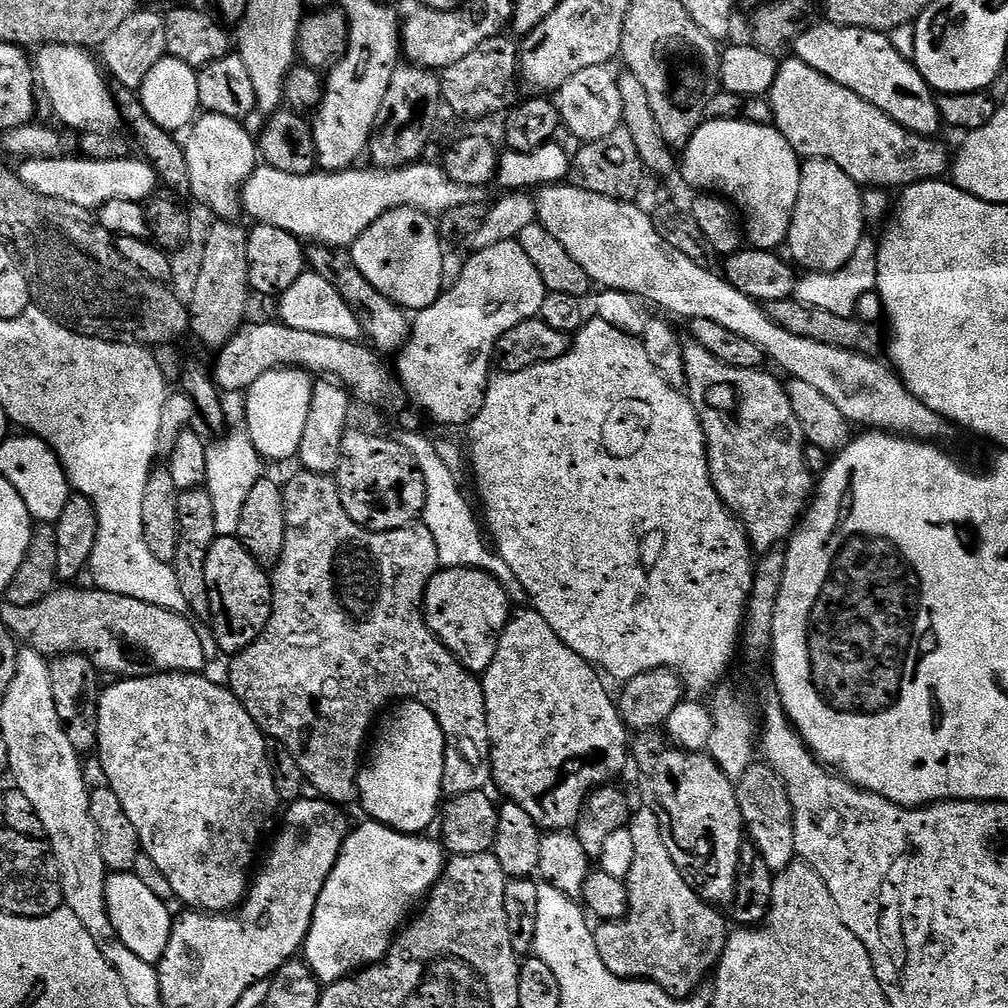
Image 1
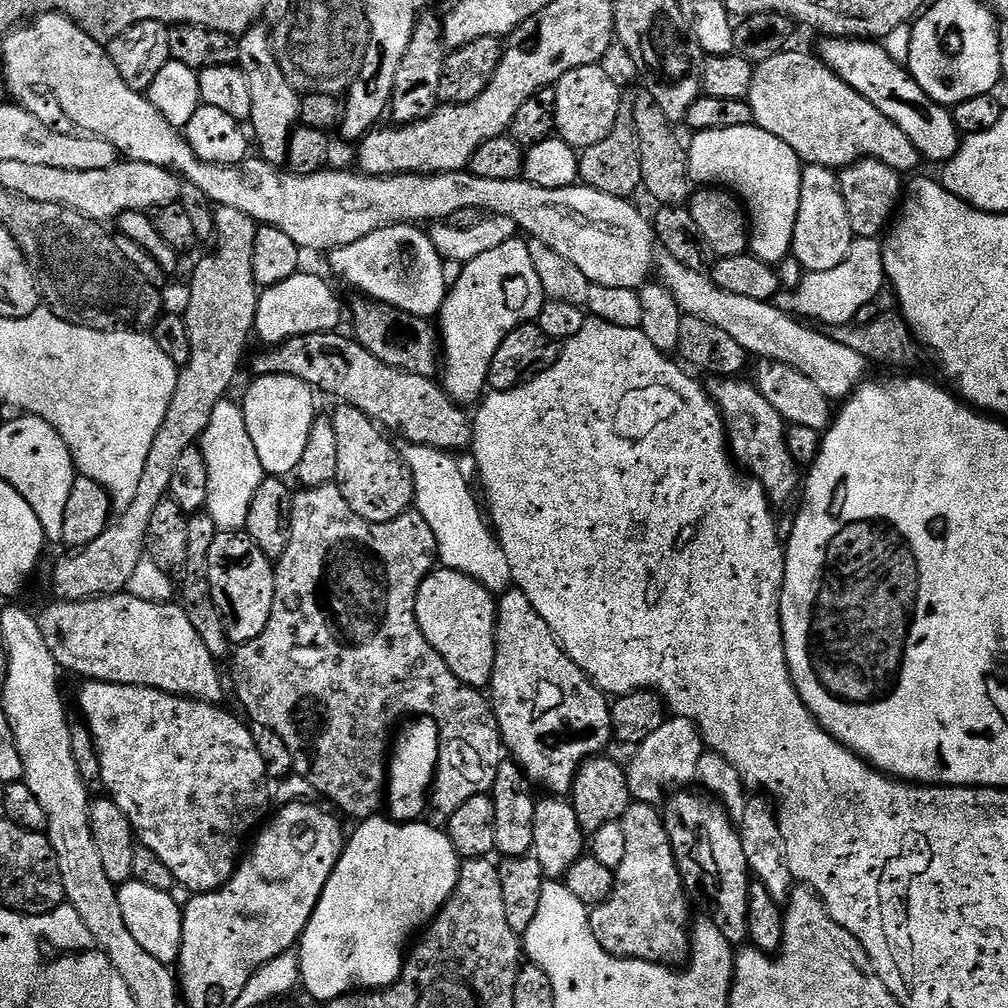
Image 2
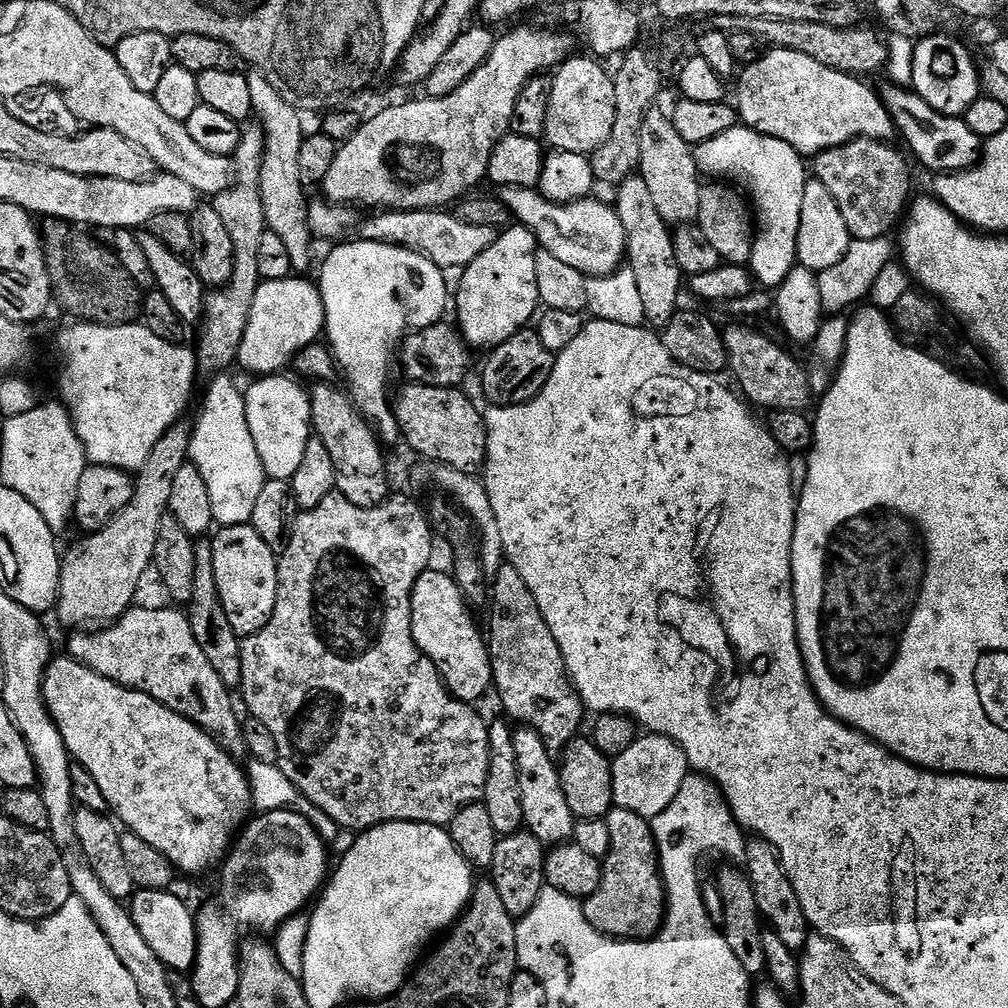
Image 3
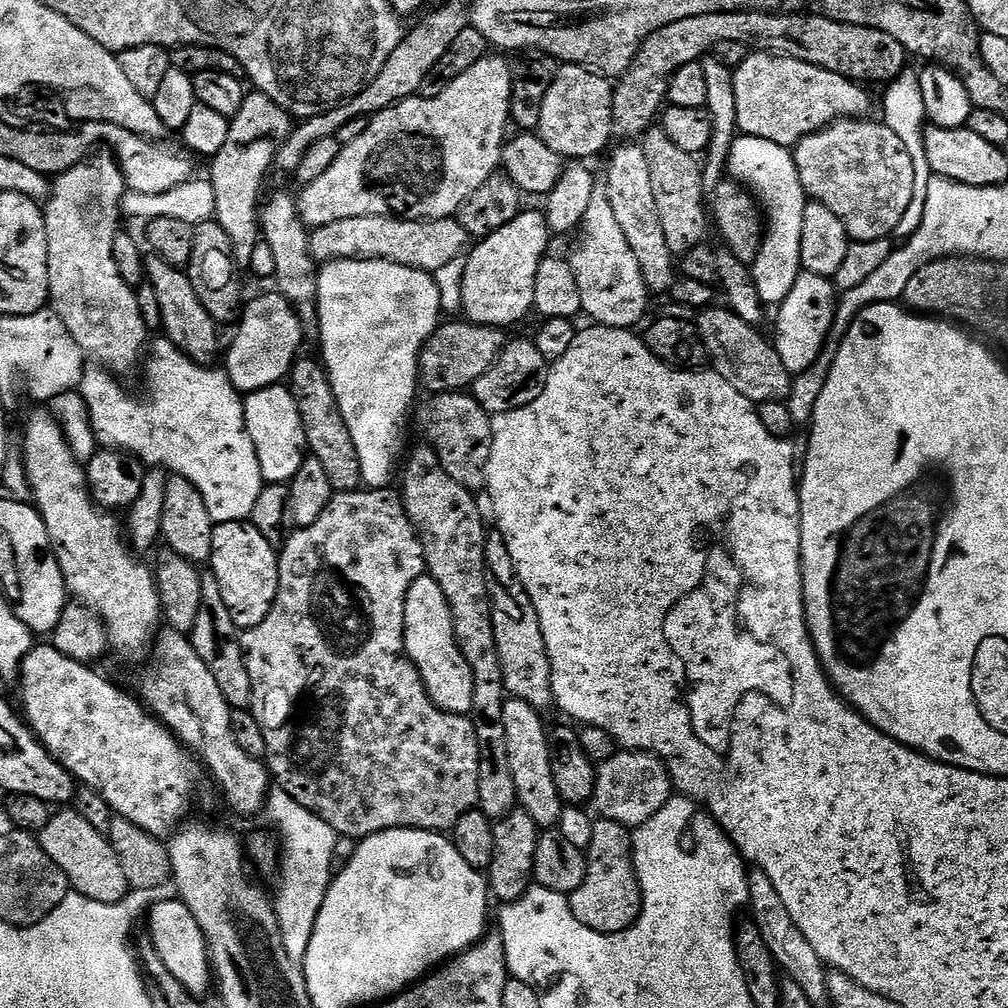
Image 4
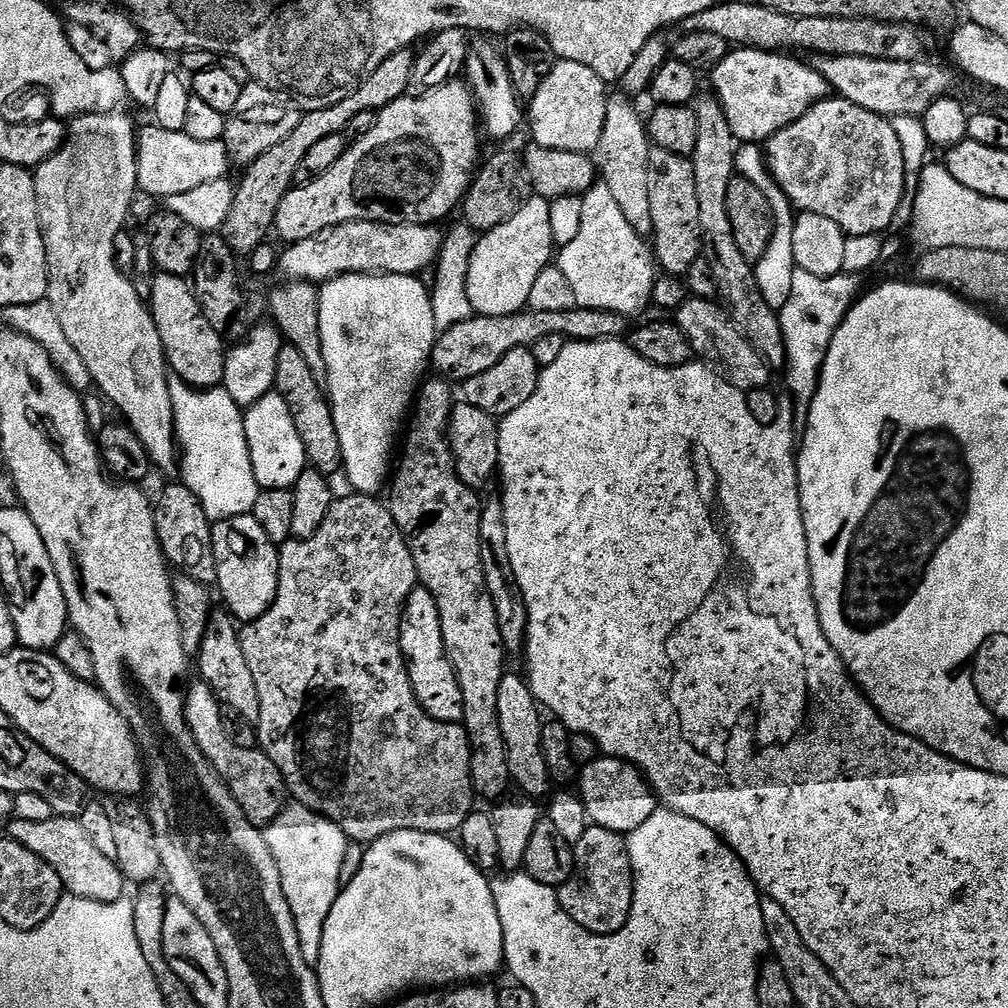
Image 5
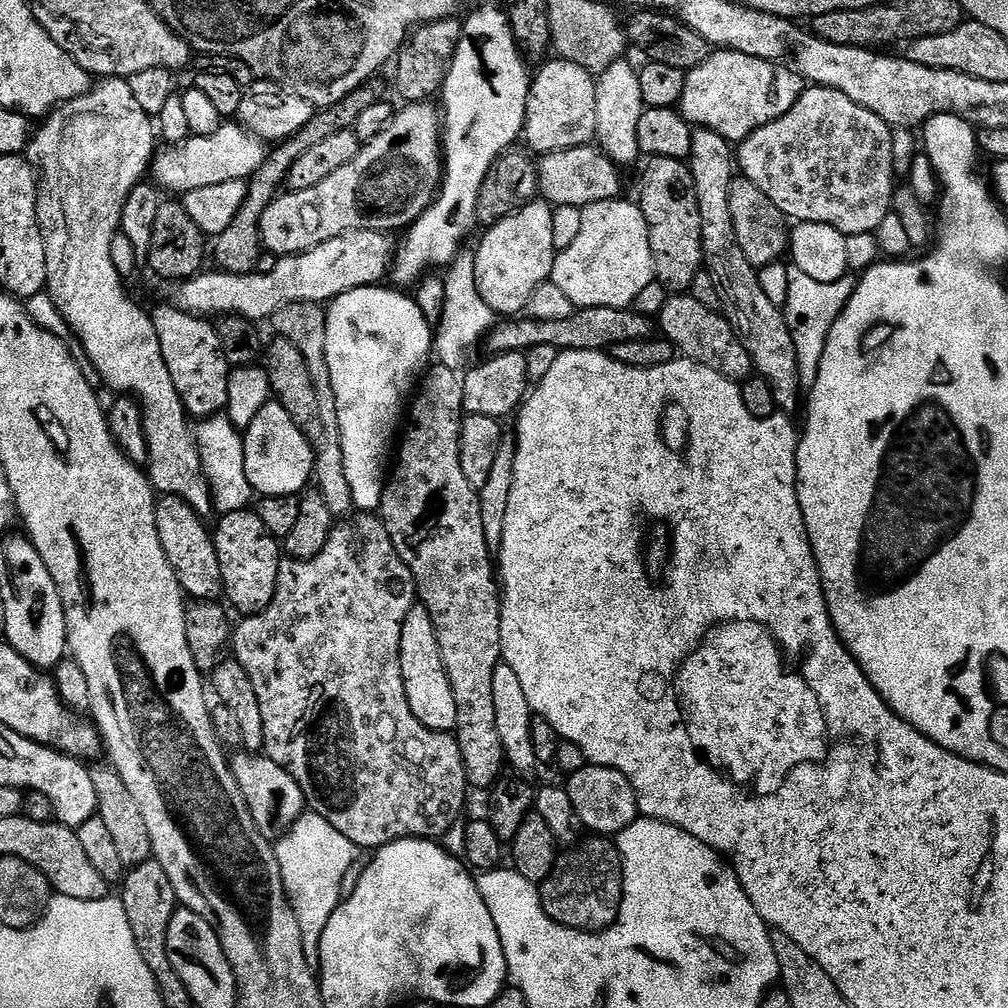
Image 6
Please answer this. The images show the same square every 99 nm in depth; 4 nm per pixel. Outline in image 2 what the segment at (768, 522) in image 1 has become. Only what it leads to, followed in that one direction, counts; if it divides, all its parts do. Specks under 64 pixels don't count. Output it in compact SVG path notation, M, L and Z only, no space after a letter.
M712 378L707 382L706 391L726 425L726 444L731 459L762 485L773 505L786 503L795 492L797 495L802 476L796 473L796 460L784 437L785 420L766 398L762 398L755 383L748 381L747 384L744 378Z

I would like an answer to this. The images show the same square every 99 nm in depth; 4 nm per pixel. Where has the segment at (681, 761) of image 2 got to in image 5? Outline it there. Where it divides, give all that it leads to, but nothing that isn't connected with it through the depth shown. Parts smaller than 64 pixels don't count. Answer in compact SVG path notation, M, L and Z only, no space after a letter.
M601 755L599 759L583 765L578 772L579 784L578 795L584 801L588 819L595 827L614 830L621 834L631 834L642 826L642 822L646 822L656 813L658 799L647 777L635 765L624 760L617 760L615 756Z

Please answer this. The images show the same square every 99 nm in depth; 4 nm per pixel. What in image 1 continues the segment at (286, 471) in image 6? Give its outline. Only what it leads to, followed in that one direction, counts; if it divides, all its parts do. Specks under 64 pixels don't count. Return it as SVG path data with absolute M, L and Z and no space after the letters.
M278 368L268 371L248 388L244 398L248 424L246 434L263 459L293 459L299 453L313 386L311 373L303 369Z

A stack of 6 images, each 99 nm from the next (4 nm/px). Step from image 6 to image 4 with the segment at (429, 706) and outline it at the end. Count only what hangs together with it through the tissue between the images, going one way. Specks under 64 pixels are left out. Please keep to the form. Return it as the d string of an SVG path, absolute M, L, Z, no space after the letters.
M430 575L419 576L406 590L404 615L404 651L412 659L429 698L444 712L468 716L474 700L474 678L466 658L456 641L454 622L442 586Z

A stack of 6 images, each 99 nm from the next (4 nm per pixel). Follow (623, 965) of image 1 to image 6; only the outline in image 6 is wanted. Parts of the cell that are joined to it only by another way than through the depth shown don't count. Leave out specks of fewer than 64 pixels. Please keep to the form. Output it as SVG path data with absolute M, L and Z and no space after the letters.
M600 834L588 839L592 840L582 841L581 839L557 859L554 870L547 880L543 881L542 899L548 915L560 924L568 928L576 928L579 932L602 932L616 923L616 919L620 917L620 908L624 904L624 881L626 879L624 857L619 847L613 841L612 844L608 841L611 839Z

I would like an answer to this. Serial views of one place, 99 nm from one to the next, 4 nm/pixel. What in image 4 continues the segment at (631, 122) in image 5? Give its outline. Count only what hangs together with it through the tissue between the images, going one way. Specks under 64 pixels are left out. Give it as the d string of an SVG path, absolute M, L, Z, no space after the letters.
M639 143L621 144L624 144L621 148L611 149L612 157L608 160L606 187L610 206L614 206L618 227L622 229L622 234L626 234L626 242L630 242L634 258L638 258L638 266L649 293L668 294L674 279L674 257L670 246L666 246L666 234L662 234L662 218L658 218L658 202L654 202L654 186L650 183L650 165Z

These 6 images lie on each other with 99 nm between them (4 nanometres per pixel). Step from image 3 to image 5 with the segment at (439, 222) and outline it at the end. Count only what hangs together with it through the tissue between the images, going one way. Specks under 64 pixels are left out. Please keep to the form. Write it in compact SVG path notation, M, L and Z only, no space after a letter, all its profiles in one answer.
M351 220L314 234L314 238L287 245L279 253L278 268L288 282L306 280L323 286L329 280L350 274L370 272L386 276L415 276L437 263L445 243L445 233L431 224L379 224Z

